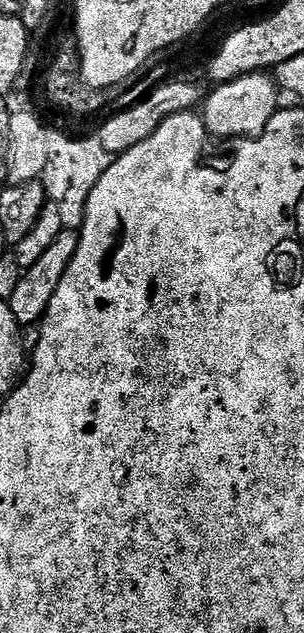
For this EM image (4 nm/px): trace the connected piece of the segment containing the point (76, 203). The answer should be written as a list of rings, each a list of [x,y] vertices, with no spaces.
[[[51,134],[47,137],[45,147],[45,170],[41,177],[43,189],[47,192],[48,201],[57,206],[64,229],[78,230],[83,227],[83,215],[89,202],[89,194],[93,186],[101,182],[101,174],[109,170],[113,154],[105,150],[105,146],[101,146],[97,138],[74,140],[71,136]]]

